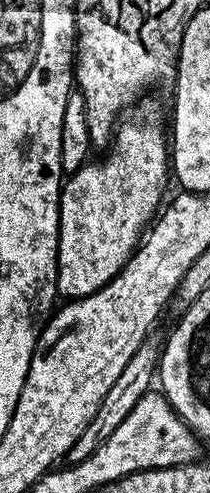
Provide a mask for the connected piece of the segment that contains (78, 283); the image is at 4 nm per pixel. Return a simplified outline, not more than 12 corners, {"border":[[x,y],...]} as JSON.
{"border":[[144,96],[59,192],[64,299],[121,272],[164,205],[169,134]]}

